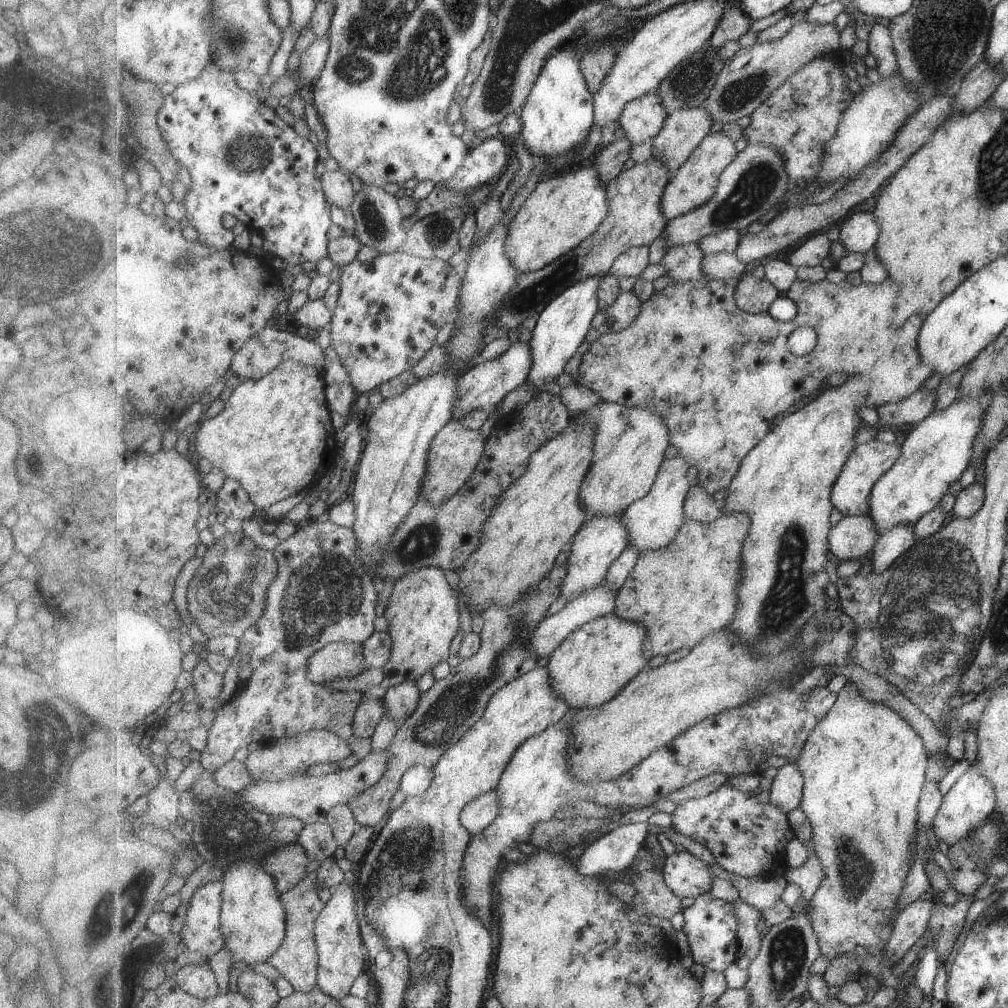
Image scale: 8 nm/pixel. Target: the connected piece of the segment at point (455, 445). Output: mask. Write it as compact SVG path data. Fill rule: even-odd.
M454 419L448 426L437 434L429 450L429 470L423 478L420 498L433 502L435 506L443 506L447 500L451 500L457 492L461 491L472 478L481 458L486 452L486 438L479 430L471 430L464 426L460 420Z

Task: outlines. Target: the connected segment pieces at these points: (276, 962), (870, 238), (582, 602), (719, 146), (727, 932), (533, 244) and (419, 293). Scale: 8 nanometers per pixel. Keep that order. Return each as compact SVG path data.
M311 872L295 888L280 895L287 912L286 938L277 953L269 958L268 964L280 975L285 976L298 992L310 992L318 986L319 948L315 931L317 918L326 906L326 903L319 898L319 891L317 872Z
M855 212L840 225L839 241L849 253L867 254L877 245L881 236L881 226L874 212Z
M603 580L597 588L591 588L591 590L585 590L583 594L579 594L575 600L571 600L561 612L549 616L540 623L540 626L533 632L533 642L531 648L533 648L533 654L538 658L547 658L552 656L555 650L565 642L565 640L575 630L581 628L585 624L591 623L597 618L608 616L609 614L615 613L616 600L618 592L611 590L607 580Z
M722 130L709 134L693 152L689 161L685 162L685 165L672 175L665 190L661 209L669 221L705 206L709 200L712 200L715 192L717 192L721 174L735 161L738 154L735 142L726 136Z
M703 894L695 899L692 906L685 909L683 930L687 936L693 960L704 967L705 970L725 972L731 964L738 959L740 950L737 930L737 912L735 906L727 900L713 898L711 894Z
M573 164L565 170L565 174L559 174L545 182L539 181L509 226L508 256L519 268L519 272L525 275L546 268L570 251L576 250L581 242L596 232L605 218L609 216L607 187L608 185L601 181L601 176L595 166L581 166L580 164Z
M402 251L379 255L372 262L355 260L341 269L341 294L329 329L331 345L349 370L358 395L372 393L381 384L411 371L436 346L437 336L457 321L462 278L445 260L423 259Z

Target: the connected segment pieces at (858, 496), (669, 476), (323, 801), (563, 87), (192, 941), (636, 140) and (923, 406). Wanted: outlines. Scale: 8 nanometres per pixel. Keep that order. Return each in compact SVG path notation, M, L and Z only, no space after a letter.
M874 438L867 444L860 444L853 450L852 457L845 464L840 478L833 486L832 504L844 517L870 515L873 488L882 477L896 466L903 448L897 442L887 444Z
M679 454L674 458L667 458L661 466L660 474L651 492L645 498L633 502L633 505L625 510L622 520L629 528L631 545L635 546L639 552L665 550L677 538L681 526L685 525L684 506L691 489L687 478L687 470L690 466L691 464Z
M389 748L383 752L374 750L365 759L349 768L337 770L327 775L309 776L301 774L293 780L279 780L278 782L253 781L243 792L241 798L249 804L253 804L257 810L267 815L282 815L299 818L305 825L314 823L326 823L328 813L335 806L349 805L353 798L359 798L359 794L371 789L381 778L389 766Z
M570 45L554 52L537 78L528 102L525 102L522 112L522 136L529 153L541 161L547 156L561 156L577 146L586 143L589 130L595 124L594 95L589 90L584 71L581 70L577 50Z
M223 880L207 882L192 896L181 931L183 944L202 960L223 950L227 940L221 930Z
M658 91L637 98L625 108L619 123L632 146L655 139L664 129L669 112Z
M924 386L913 392L909 398L901 402L889 402L878 411L877 428L901 429L907 424L919 425L937 408L937 390L928 390Z

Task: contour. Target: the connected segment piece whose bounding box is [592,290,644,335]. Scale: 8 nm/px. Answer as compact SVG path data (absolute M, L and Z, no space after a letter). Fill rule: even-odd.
M632 290L628 292L621 292L617 301L609 306L607 310L600 310L594 319L593 328L597 328L601 335L606 332L620 332L625 330L636 322L644 302L641 302Z

